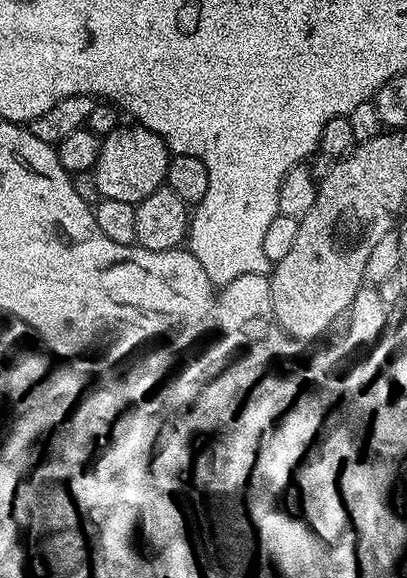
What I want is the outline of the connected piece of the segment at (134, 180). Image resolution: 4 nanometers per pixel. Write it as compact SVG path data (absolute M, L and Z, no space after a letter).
M117 126L109 136L103 137L94 173L101 197L119 198L122 202L138 205L142 198L154 194L154 190L165 183L170 153L158 134L148 128L131 127Z

